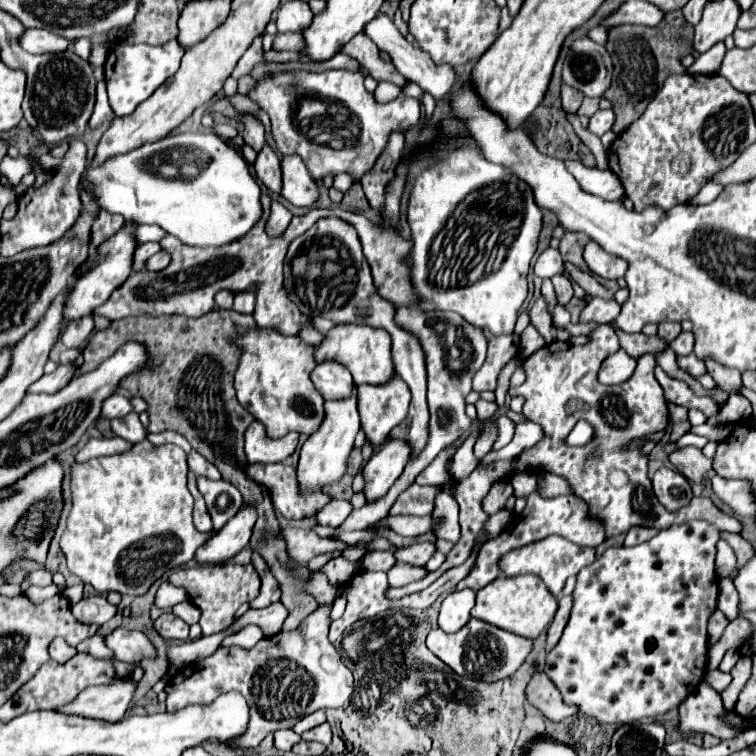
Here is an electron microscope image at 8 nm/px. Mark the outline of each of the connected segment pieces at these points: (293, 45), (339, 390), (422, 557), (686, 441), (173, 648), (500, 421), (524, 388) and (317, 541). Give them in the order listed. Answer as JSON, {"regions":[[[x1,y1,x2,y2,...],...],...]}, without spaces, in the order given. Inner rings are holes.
{"regions":[[[288,32,288,34,278,34,274,40,274,50,302,50,304,44,304,36,300,32]],[[322,362,312,372,312,382,324,400,348,398,354,390,352,374,338,362]],[[420,542,412,546,404,546,396,552,396,560,414,564,414,566,426,566,426,562,434,556,436,544,434,542]],[[688,432,688,434,684,434,684,436,678,440,678,446,704,446,706,442,708,442,708,438]],[[230,628,228,630,222,630,218,634,212,634,212,636,202,636,198,640,188,640,188,642,174,642,170,644,168,648,168,658,170,658,170,664,178,662,178,666,184,666,184,664,192,664,196,660,202,660,210,654,216,652,216,648,222,644,222,640,226,636,230,636]],[[498,414,496,418,494,418,494,422,496,422,496,442,494,442,494,450,500,450,502,446,506,446,510,440,512,440,512,436,514,436,514,422,508,418,508,416,504,416,504,414]],[[608,324,598,326,588,334,588,342,582,346,574,346,568,342,552,342,528,356,524,362,526,370,526,382,518,388,510,388,510,396,524,396,524,414,528,420,538,422,546,438,538,442,532,450,526,450,520,454,516,460,498,460,488,466,478,466,466,480,458,482,456,488,456,500,460,506,460,526,462,526,462,538,456,542,452,552,448,554,448,560,444,566,440,566,436,572,430,572,424,580,402,586,402,588,390,588,386,592,388,598,402,598,406,594,424,590,430,586,444,570,452,566,460,566,462,562,468,560,468,554,472,554,474,546,484,534,483,526,489,515,482,509,482,500,486,498,490,486,496,480,508,480,512,472,520,472,524,468,542,468,554,474,560,474,568,478,572,484,574,492,584,498,590,506,590,512,598,518,602,518,606,526,606,538,616,536,620,532,628,532,632,526,654,526,654,528,668,528,674,524,682,522,692,522,696,518,712,522,718,530,728,530,728,532,740,532,740,522,734,516,724,514,718,510,710,498,692,498,692,502,678,510,678,512,668,512,654,496,652,484,648,478,648,458,640,454,640,450,630,450,624,452,622,446,628,444,634,438,646,436,650,432,662,430,668,426,668,410,666,410,666,400,664,400,664,390,654,378,654,368,656,368,656,358,650,354,644,354,637,360,636,374,626,380,624,384,618,386,604,386,598,382,596,374,600,368,600,362,620,349,618,336],[578,420,588,420,596,428,596,438,592,440,590,446,586,448,568,448,564,444,564,438,572,430,572,426],[612,470,620,470,626,474,626,482,618,484,618,480,610,482]],[[300,528,280,530,280,534,278,534,276,538,280,538,280,540,286,542,288,556,290,556,294,562,300,562,302,566,306,566,312,558,316,558,316,556,320,556,320,554,344,552,344,550,352,548,350,544,346,544,346,542,342,542,342,540,320,538,320,536,316,536,312,530,300,530]]]}

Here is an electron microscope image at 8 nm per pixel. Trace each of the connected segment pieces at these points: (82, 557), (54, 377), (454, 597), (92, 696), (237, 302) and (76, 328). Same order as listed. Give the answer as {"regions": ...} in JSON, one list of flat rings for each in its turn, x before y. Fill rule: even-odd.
{"regions":[[[148,440,134,444,130,450,112,456,92,458,72,466,72,512,60,548,68,560,68,570,92,584,98,592,120,592,122,596,140,596,168,570,194,558,202,542,216,532,200,534,192,524,192,494,186,486,186,454,174,444,152,446]],[[58,366,56,372,44,374,42,378,38,378,38,380,28,388,28,392,50,392,50,394,54,394,56,390,64,388,64,386,70,382,72,374,74,374,72,366]],[[470,588,464,590,452,590,440,608,438,624,444,632,456,632,470,620,470,610,474,608,476,592]],[[116,678,108,686,90,686,72,704,60,708,60,712,118,722,126,714,136,688,138,682,132,678]],[[250,286,248,290,236,294,232,308,240,314,252,314,256,308,256,286]],[[84,316,80,320,70,322,66,332,62,334,62,344,66,348,76,348,82,342,86,342,92,332,94,332,94,318,92,316]]]}

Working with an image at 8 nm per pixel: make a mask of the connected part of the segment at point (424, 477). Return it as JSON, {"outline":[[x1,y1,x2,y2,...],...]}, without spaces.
{"outline":[[452,444,452,446,446,446,432,462,430,466,426,466,418,476,416,476,416,484,444,484,450,476,446,472,446,460,452,458,456,454,458,446]]}

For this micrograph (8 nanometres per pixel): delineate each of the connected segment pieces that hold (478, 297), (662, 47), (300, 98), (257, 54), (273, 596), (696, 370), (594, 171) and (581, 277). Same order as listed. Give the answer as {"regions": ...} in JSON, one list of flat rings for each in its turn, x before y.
{"regions":[[[456,144,452,150,448,150,446,158,440,158,434,166,430,166,426,172,422,172,416,178,416,184,414,184,414,190,412,190,412,196,410,196,410,204,408,204,408,224,412,228,412,240,414,240,414,248,412,248,412,254,410,254,410,264,412,264,410,272,412,272,412,284,418,292,418,296,422,298,420,308,422,310,452,310,452,312,458,312,470,324,474,324,478,328,488,328,494,336,512,334,518,312,520,312,520,308,522,308,522,304,528,296,526,276,528,276,528,270,530,270,530,258,536,250,536,240,538,240,538,234,540,234,540,228,542,228,542,212,534,202,532,188,524,180,510,174,508,168,494,166,492,162,488,162,474,144]],[[670,12,666,20,658,26,614,26,608,34,608,52,614,60,614,82,604,92,604,98,612,102,612,110,616,114,616,122,612,130,620,134,626,130,648,106,648,102,656,96,660,86,670,74,686,74,688,70,682,66,682,58,692,54,692,38,694,26,690,26,682,12]],[[276,70,268,72,258,84,248,92,248,98,258,102,262,110,268,112,274,132,274,148,278,154,298,154,314,180,324,176,336,176,346,172,358,182,368,170,372,170,376,158,388,144,392,132,404,132,420,122,420,100,400,94,388,104,376,102,374,94,364,88,362,72,348,70,326,70,326,72,308,72,308,70]],[[258,36,252,46,244,52,244,56,240,58,240,62,236,64,234,72,232,72,232,78,240,80,242,76,250,74,254,70,256,64,268,64,268,60,264,58,264,48,262,48,262,36]],[[256,550,252,552,252,564,256,566,256,570,258,570,260,578,262,578,262,588,260,588,258,598,254,598,254,600,250,602,250,606,252,606,252,608,266,608,266,606,270,606,270,604,274,604,274,602,280,600,282,590,280,590,278,580,272,576,272,572,270,572,266,560,264,560]],[[690,354,690,356,678,356,676,362,678,362,678,366,680,366,682,370,686,370,686,372,692,374,692,376,700,376,700,374,706,372,704,362,698,360,694,354]],[[564,162,568,172,578,180,580,188,602,200,618,200,624,194,620,178,612,170,598,170,596,166,584,166,582,162]],[[566,264,566,270,568,270,568,272,572,274,572,278,584,288,586,294,590,294,590,296,600,296,600,298,614,298,614,292,610,292,604,284,600,284,592,274,582,272,582,270,578,270,578,268,572,266,572,264]]]}

